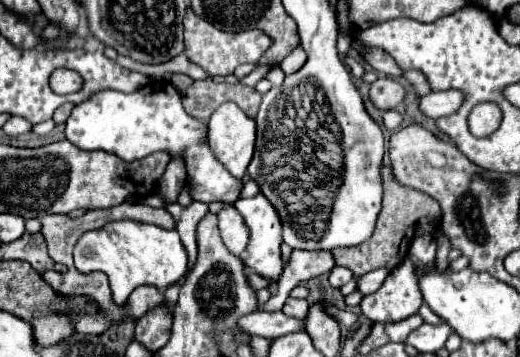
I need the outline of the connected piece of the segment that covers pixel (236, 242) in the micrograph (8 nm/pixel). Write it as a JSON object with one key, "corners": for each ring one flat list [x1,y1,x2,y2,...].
{"corners":[[225,204,225,208,217,216,219,216,219,230,225,246,231,248,233,254,241,256,249,242,249,228,243,216,231,204]]}

